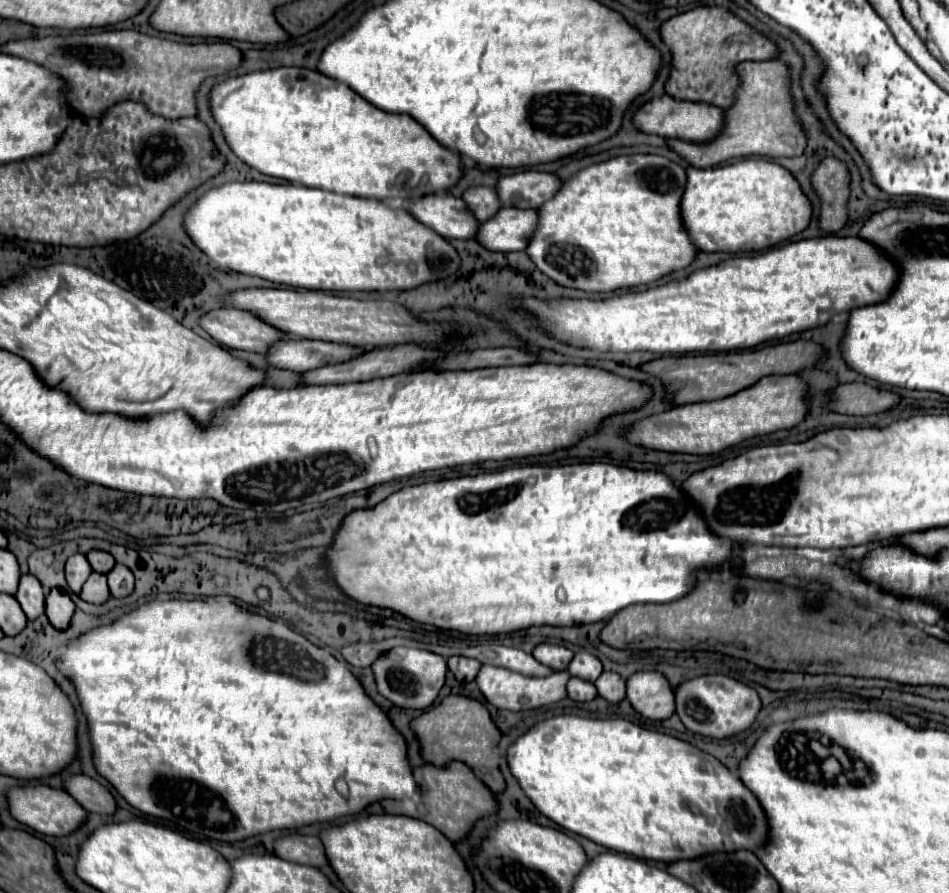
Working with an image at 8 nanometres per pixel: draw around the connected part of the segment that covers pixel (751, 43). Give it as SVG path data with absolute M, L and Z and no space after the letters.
M696 7L680 13L660 25L660 37L672 53L672 67L664 91L674 99L702 101L722 109L732 105L732 93L738 85L734 65L740 61L772 59L776 55L772 41L720 7Z

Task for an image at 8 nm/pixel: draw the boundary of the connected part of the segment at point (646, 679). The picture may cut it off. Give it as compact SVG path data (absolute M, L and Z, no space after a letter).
M638 671L626 679L626 699L646 719L662 721L674 713L674 693L658 671Z

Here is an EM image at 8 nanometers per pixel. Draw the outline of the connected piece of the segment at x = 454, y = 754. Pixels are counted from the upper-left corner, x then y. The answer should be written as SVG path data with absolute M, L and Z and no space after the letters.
M446 695L440 705L422 713L420 717L414 717L410 727L420 741L420 753L424 761L442 767L448 761L458 759L466 763L474 771L474 775L492 791L498 793L504 789L504 779L494 759L494 747L498 743L500 731L494 727L488 709L482 703L462 695Z

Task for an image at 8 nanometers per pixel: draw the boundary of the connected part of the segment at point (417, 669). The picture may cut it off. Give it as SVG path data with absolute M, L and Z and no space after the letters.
M394 647L372 665L378 693L404 709L426 709L438 697L446 679L446 659L416 647Z

